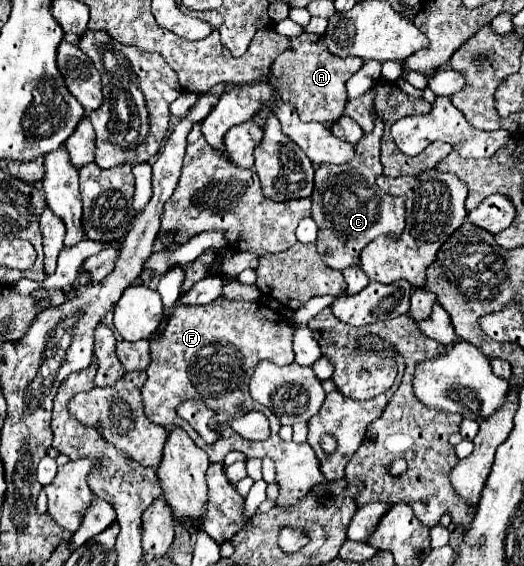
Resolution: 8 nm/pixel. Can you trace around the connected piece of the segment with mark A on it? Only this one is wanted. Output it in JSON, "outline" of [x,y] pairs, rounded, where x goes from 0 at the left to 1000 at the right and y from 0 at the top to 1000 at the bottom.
{"outline":[[[578,58],[555,69],[555,87],[548,87],[532,104],[525,104],[510,143],[529,157],[532,171],[555,182],[571,210],[578,214],[609,214],[609,217],[635,217],[658,196],[662,140],[693,118],[693,104],[662,101],[647,104],[624,90],[616,65],[605,58]]]}

